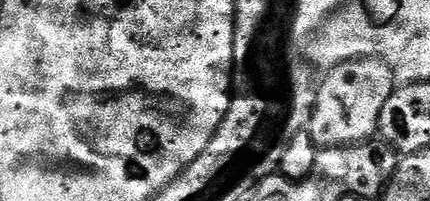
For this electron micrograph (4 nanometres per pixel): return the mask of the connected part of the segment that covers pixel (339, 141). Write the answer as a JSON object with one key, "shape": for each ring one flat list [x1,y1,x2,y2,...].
{"shape":[[352,59,331,68,326,91,318,98,312,114,313,141,321,148,355,147,369,142,379,132,382,105,390,101,398,84,383,59]]}

